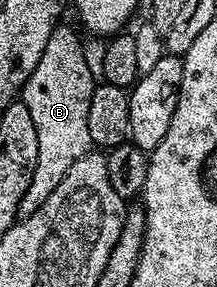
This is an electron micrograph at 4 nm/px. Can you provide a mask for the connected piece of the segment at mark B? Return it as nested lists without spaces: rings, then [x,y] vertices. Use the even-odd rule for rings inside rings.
[[[58,25],[54,27],[51,37],[47,37],[47,45],[43,48],[43,57],[39,57],[39,65],[31,73],[31,77],[25,82],[25,86],[19,92],[20,102],[27,105],[31,112],[31,122],[35,124],[35,133],[39,136],[39,157],[35,161],[35,173],[31,177],[31,185],[21,202],[20,214],[22,216],[35,213],[51,193],[55,193],[55,185],[67,177],[67,169],[79,161],[79,157],[90,154],[93,142],[91,133],[87,133],[87,109],[91,109],[91,97],[95,86],[95,78],[88,68],[85,59],[86,48],[77,41],[77,35],[69,27]]]

